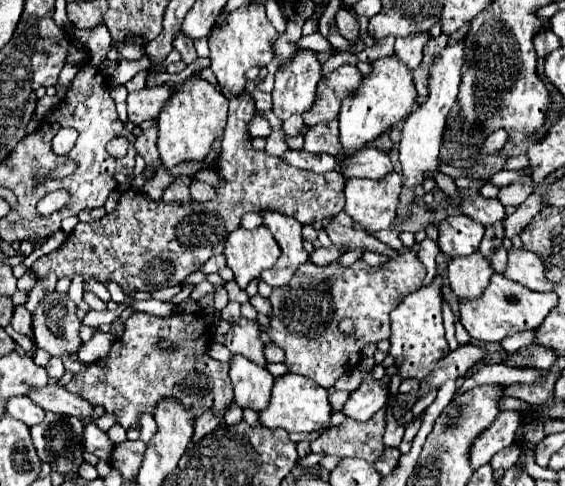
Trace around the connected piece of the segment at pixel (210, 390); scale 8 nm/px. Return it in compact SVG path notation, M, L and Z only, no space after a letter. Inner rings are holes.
M134 313L126 321L124 335L112 343L110 355L86 365L86 371L76 373L66 389L108 413L112 411L112 397L124 395L128 407L116 415L116 421L124 429L134 427L140 421L140 413L150 413L164 397L176 397L186 409L194 411L222 411L232 401L228 363L218 363L208 357L208 337L210 325L196 315L174 313L172 317L154 317ZM160 341L168 341L172 345L170 351L160 351Z

